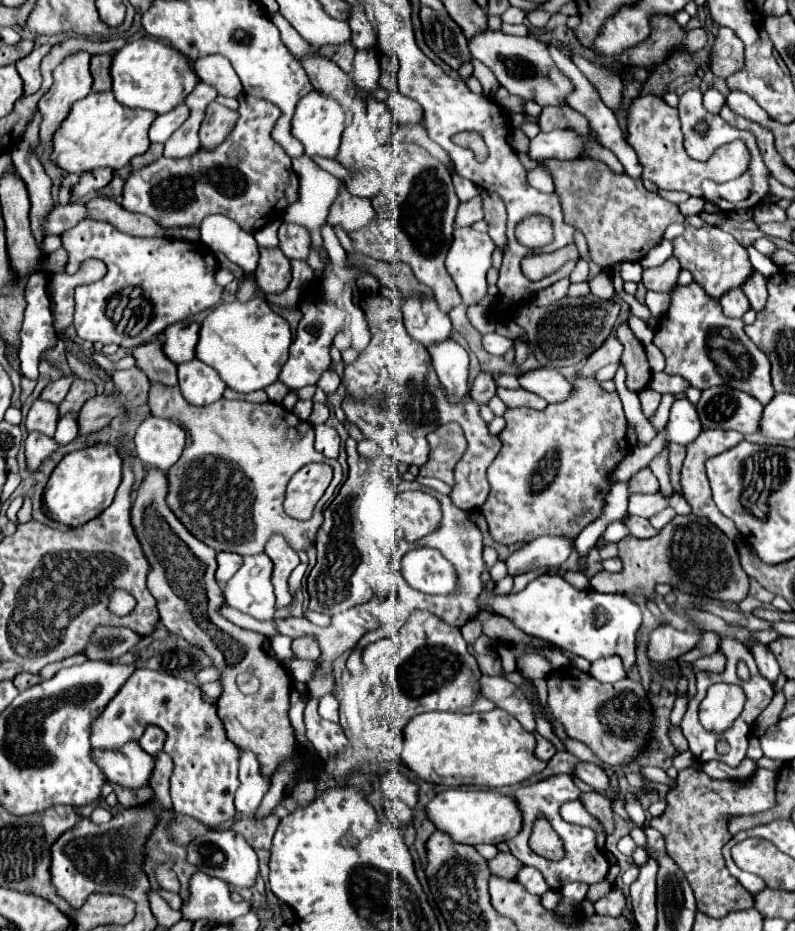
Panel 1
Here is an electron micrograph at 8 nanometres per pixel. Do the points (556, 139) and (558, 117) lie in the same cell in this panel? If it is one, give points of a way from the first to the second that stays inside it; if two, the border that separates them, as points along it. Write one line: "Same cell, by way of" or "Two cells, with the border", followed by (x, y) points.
Two cells, with the border (540, 132), (571, 129), (576, 131), (585, 140)

